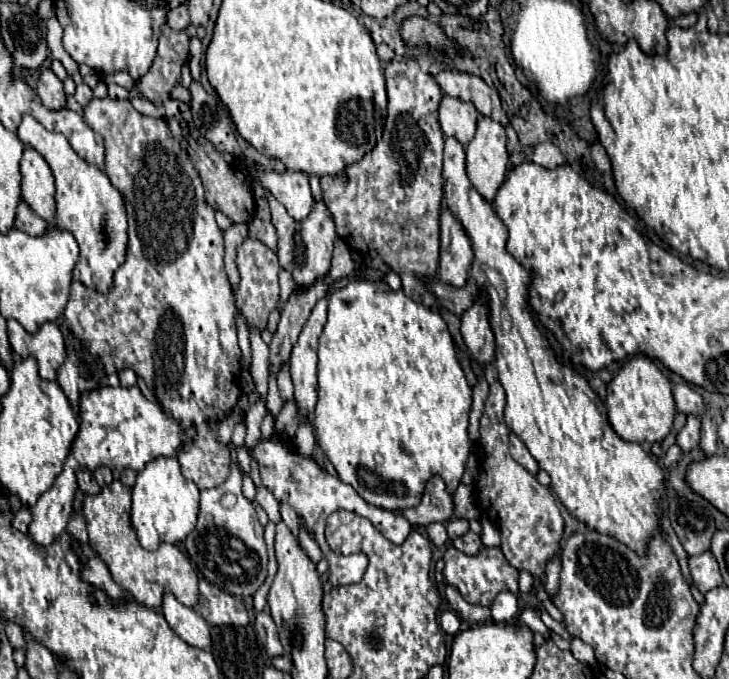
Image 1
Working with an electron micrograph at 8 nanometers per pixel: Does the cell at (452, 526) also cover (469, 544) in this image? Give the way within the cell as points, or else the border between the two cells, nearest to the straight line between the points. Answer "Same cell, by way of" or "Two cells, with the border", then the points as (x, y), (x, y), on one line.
Two cells, with the border (452, 540), (454, 540), (457, 537), (462, 537), (463, 535), (466, 535), (470, 530)

